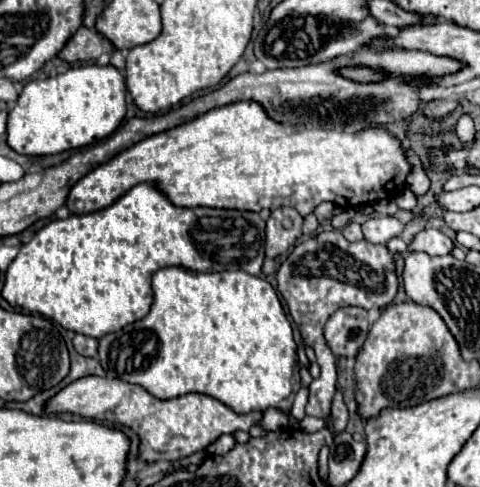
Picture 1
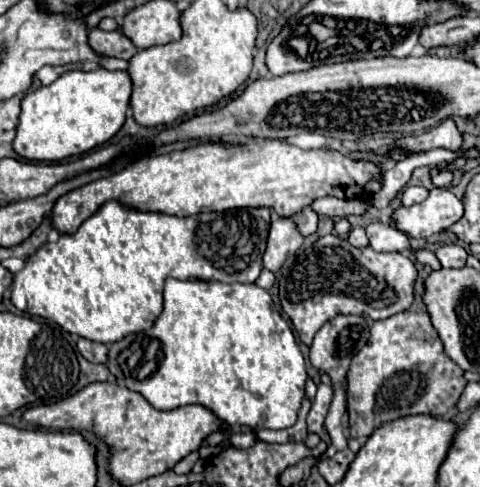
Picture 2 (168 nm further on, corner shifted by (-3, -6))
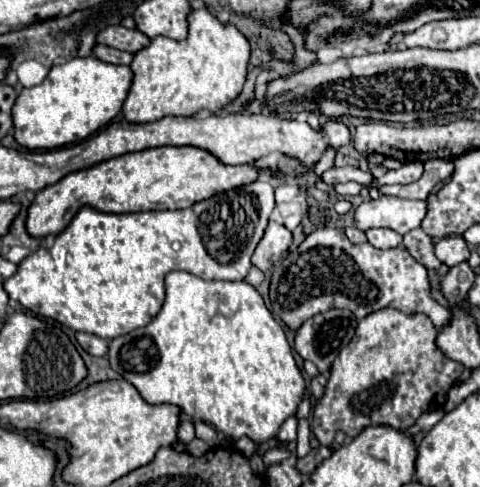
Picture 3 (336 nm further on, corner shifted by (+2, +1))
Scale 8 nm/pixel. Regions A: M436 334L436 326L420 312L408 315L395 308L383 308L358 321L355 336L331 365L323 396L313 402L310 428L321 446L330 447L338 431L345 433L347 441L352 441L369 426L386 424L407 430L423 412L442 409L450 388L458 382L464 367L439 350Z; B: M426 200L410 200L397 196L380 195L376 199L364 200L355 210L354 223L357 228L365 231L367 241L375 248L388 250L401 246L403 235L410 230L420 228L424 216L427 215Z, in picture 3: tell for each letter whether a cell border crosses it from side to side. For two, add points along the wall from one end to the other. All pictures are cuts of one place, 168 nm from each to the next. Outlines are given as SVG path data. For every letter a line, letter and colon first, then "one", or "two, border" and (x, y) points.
A: one
B: two, border (365, 231), (369, 227), (388, 227), (402, 235)

